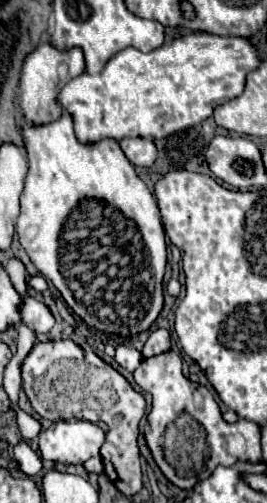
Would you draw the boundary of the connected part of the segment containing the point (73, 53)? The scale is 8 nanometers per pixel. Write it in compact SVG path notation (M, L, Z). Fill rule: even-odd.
M46 37L40 45L36 45L36 49L26 55L24 69L22 69L24 77L20 81L20 87L22 87L20 109L22 109L24 121L26 123L48 123L48 121L58 119L64 111L58 101L58 93L70 79L82 75L84 69L86 69L86 63L84 63L82 49L74 47L68 51L60 51L54 47L50 37Z

